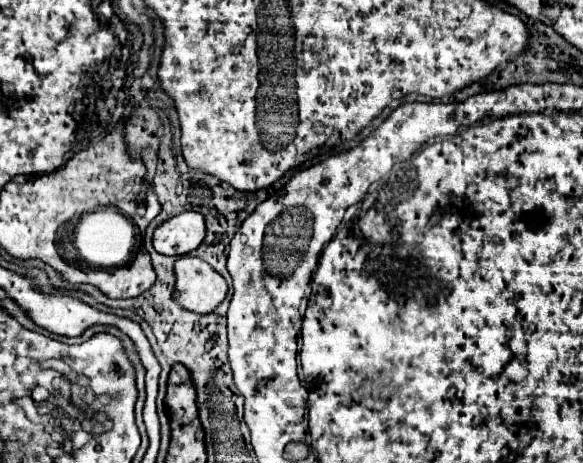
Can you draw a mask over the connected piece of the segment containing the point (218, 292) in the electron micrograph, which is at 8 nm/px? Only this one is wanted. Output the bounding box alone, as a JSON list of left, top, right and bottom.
[174,256,228,314]

